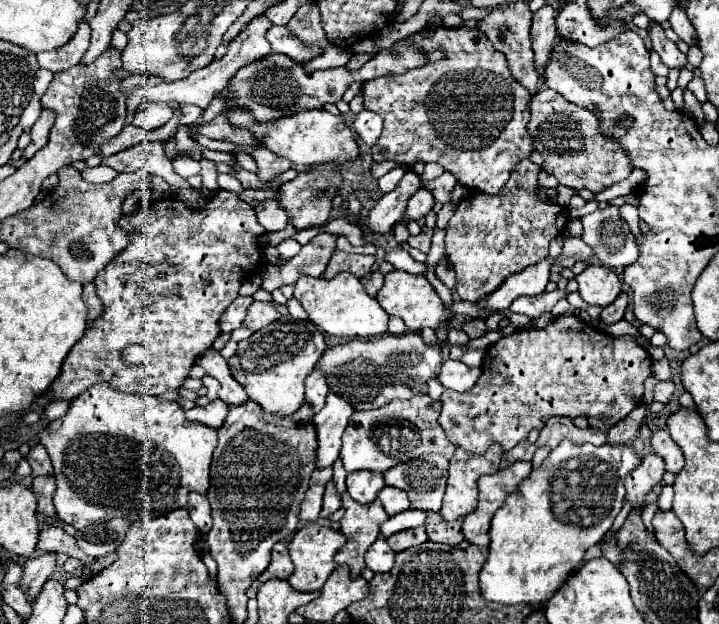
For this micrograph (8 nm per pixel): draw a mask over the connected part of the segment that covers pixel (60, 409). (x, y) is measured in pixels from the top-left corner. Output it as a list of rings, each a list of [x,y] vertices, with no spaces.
[[[50,402],[50,404],[46,406],[46,410],[44,410],[44,416],[52,422],[52,420],[60,418],[60,416],[68,410],[68,404],[70,404],[70,402]]]

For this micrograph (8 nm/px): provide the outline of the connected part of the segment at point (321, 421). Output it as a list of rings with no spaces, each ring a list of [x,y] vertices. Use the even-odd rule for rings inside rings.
[[[338,394],[326,396],[326,406],[312,418],[318,432],[318,468],[332,466],[340,452],[340,438],[354,408]]]

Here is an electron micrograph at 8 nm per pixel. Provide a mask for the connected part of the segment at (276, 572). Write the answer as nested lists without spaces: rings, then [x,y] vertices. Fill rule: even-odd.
[[[282,542],[274,544],[270,566],[268,566],[268,568],[256,578],[256,582],[246,590],[248,598],[256,598],[256,590],[258,590],[266,580],[270,580],[270,578],[288,578],[288,576],[292,574],[292,570],[294,570],[294,564],[292,564],[292,560],[290,560],[288,548],[286,548]]]

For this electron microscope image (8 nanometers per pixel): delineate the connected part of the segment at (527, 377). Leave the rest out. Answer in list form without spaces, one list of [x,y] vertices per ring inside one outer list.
[[[562,314],[550,320],[544,328],[518,328],[514,334],[500,338],[486,350],[482,376],[476,386],[468,392],[444,390],[440,402],[440,426],[446,432],[446,438],[468,452],[484,454],[492,442],[498,442],[504,450],[514,448],[518,442],[526,440],[530,430],[542,430],[544,422],[552,416],[588,418],[588,428],[600,432],[610,430],[616,422],[626,418],[640,402],[644,392],[644,380],[650,372],[652,358],[644,346],[636,342],[634,336],[610,336],[584,322],[574,314]]]

